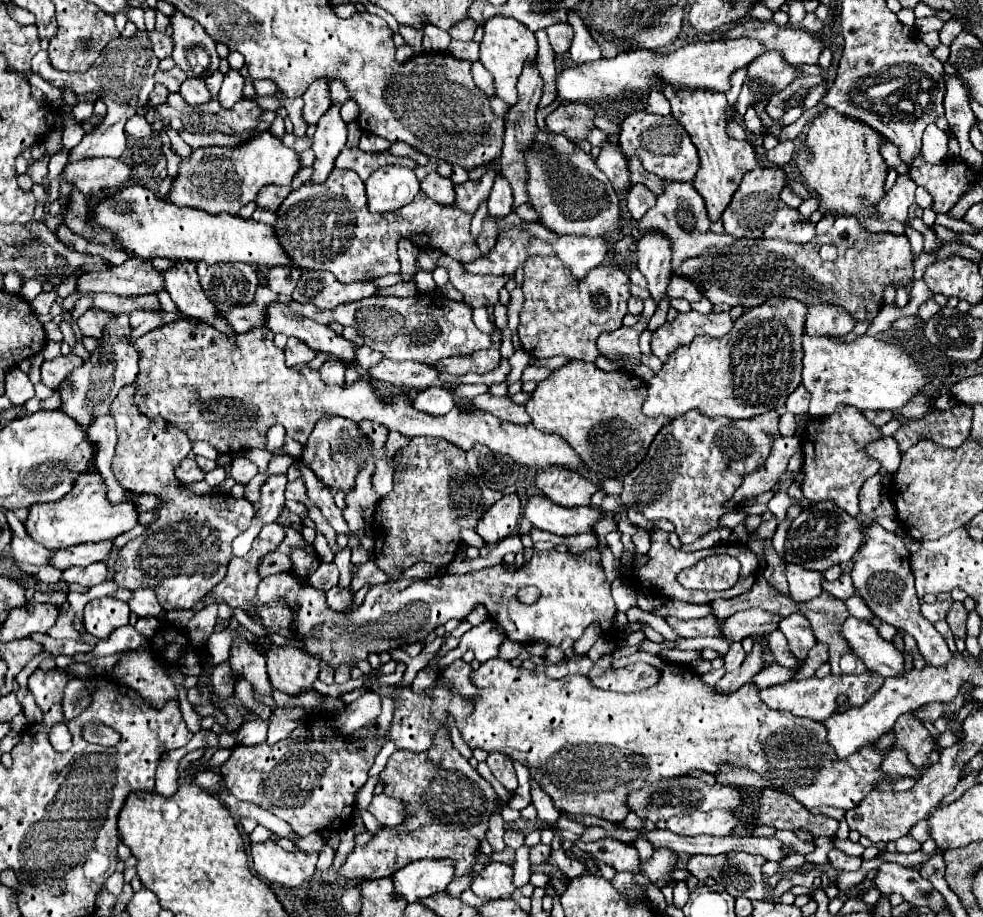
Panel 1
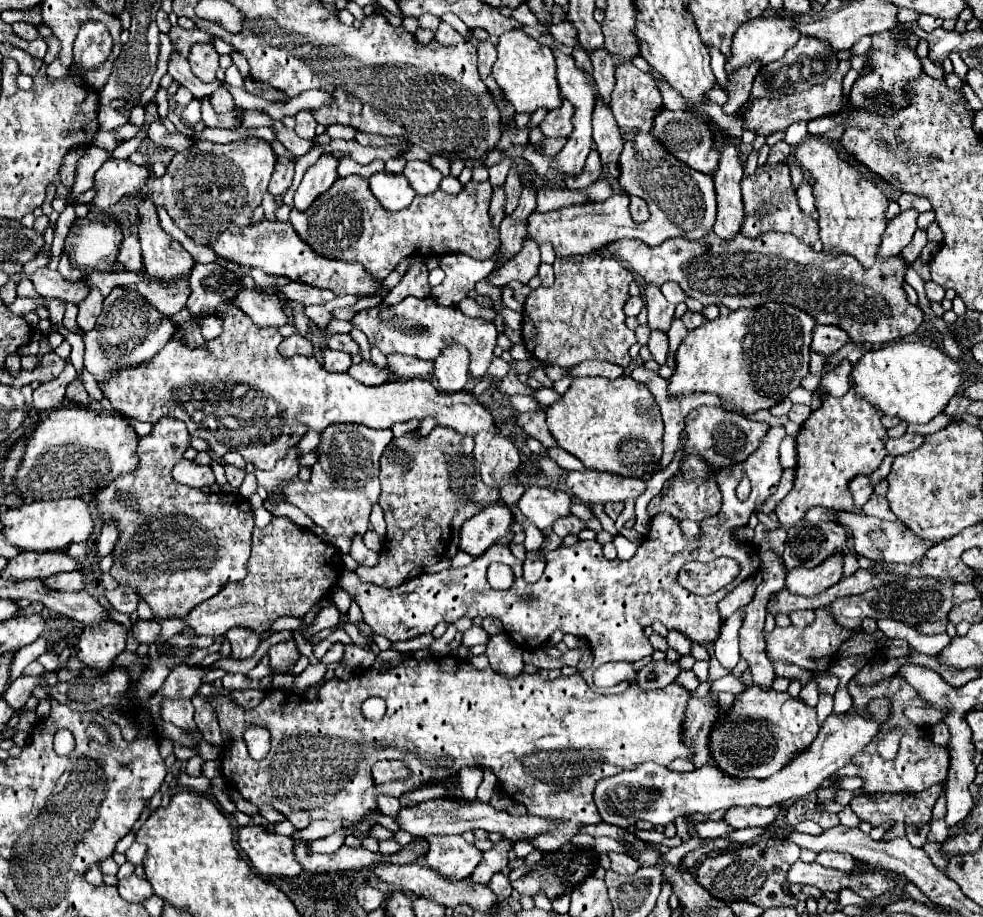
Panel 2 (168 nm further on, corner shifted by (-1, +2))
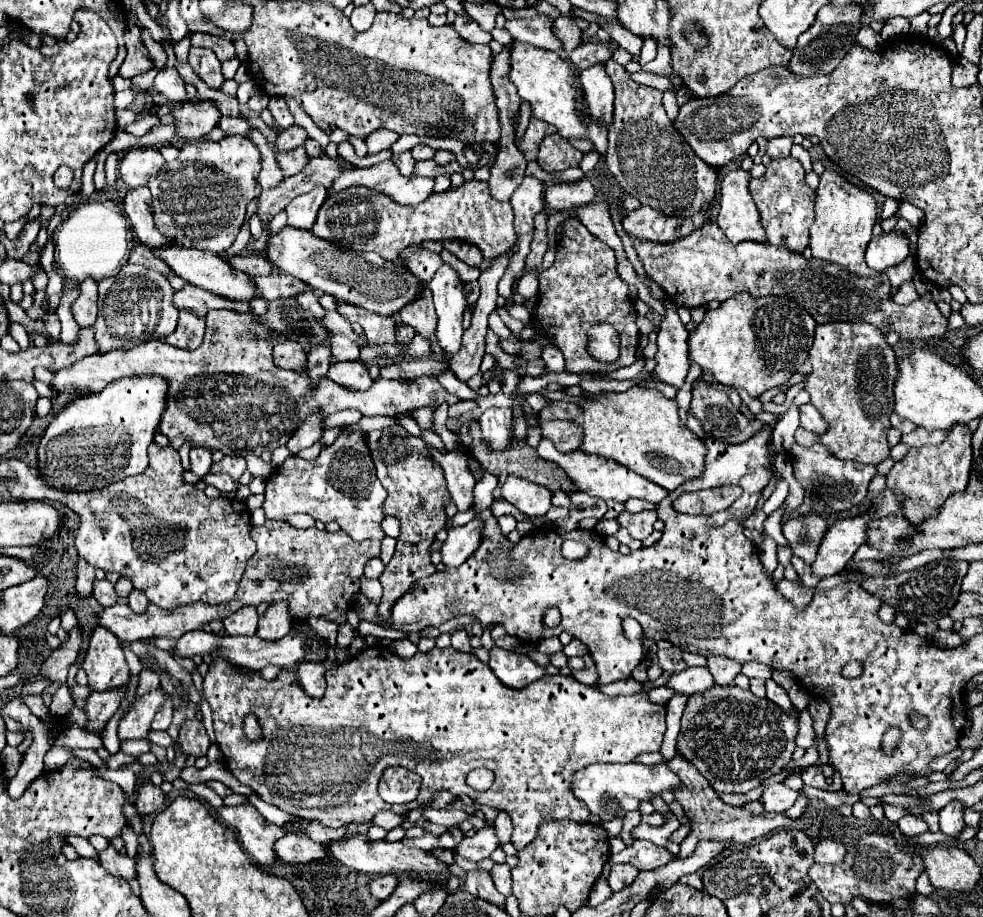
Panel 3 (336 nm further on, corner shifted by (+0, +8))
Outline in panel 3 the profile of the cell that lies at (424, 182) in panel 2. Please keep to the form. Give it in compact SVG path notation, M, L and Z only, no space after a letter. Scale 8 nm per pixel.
M407 151L407 153L399 153L399 155L393 155L393 157L391 157L391 161L399 167L399 173L401 173L401 175L405 175L405 177L413 175L415 159L411 157L411 153L409 153L409 151Z

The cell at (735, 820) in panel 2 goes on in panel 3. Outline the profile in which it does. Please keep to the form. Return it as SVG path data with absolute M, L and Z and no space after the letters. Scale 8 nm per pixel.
M775 783L775 785L769 785L765 791L763 791L763 803L765 803L765 811L769 813L785 813L799 797L799 791L795 789L789 789L785 787L783 783Z

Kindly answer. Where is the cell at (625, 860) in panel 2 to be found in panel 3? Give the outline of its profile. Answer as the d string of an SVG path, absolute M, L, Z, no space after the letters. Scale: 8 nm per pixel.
M619 863L619 865L613 865L613 867L611 867L611 873L609 873L607 881L609 881L609 887L611 887L613 891L621 891L623 887L631 885L637 875L639 875L639 869L637 869L637 867Z

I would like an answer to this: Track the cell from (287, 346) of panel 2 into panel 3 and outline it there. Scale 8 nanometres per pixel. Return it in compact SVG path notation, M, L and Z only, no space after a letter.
M279 337L273 347L273 363L281 369L291 369L291 371L303 373L307 367L307 355L295 339Z

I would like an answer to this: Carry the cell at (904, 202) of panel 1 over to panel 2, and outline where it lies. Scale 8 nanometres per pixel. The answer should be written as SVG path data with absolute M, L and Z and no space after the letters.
M916 209L902 211L894 219L890 219L888 227L886 227L884 235L882 235L882 243L878 247L878 255L880 257L898 255L912 241L912 235L916 231L916 219L918 219Z

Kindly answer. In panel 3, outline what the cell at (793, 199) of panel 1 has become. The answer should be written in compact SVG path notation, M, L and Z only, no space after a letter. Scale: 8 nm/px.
M793 145L793 149L791 149L791 157L793 157L793 159L797 159L797 161L803 165L803 169L807 173L812 171L811 157L809 157L809 153L807 153L801 145Z

